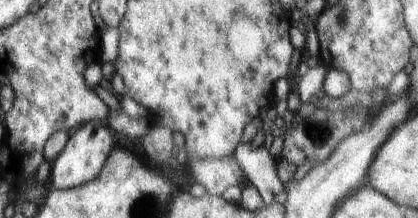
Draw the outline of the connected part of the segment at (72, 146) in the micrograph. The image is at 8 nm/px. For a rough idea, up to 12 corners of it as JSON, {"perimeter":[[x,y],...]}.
{"perimeter":[[107,124],[74,130],[48,186],[95,181],[114,148]]}

